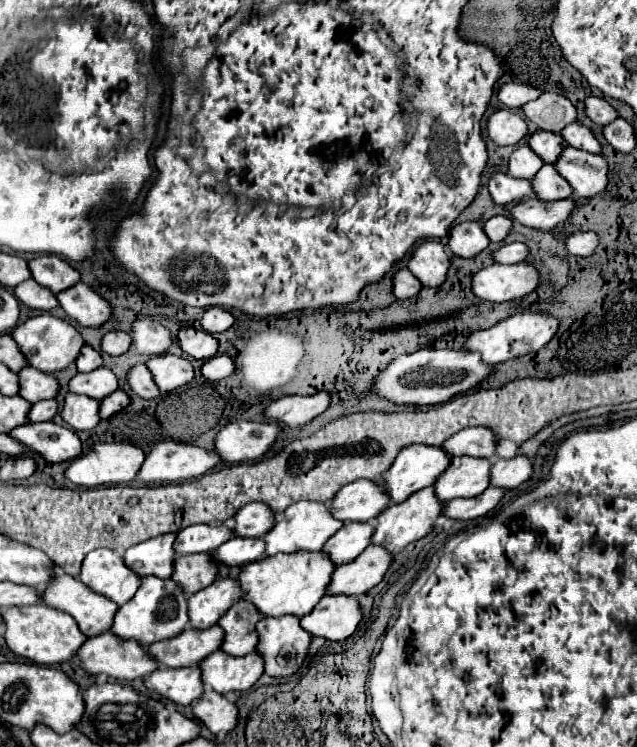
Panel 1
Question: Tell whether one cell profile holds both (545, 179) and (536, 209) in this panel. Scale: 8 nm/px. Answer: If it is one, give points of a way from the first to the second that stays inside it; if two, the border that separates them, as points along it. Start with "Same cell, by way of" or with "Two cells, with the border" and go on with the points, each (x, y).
Two cells, with the border (533, 195), (536, 198), (539, 198), (540, 200), (548, 202), (563, 200), (573, 196)

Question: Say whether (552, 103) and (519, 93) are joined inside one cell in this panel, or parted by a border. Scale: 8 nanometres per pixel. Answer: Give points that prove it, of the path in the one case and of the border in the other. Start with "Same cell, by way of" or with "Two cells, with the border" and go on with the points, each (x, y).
Two cells, with the border (519, 110), (524, 104), (527, 104), (528, 102), (535, 100), (541, 94), (541, 91)

